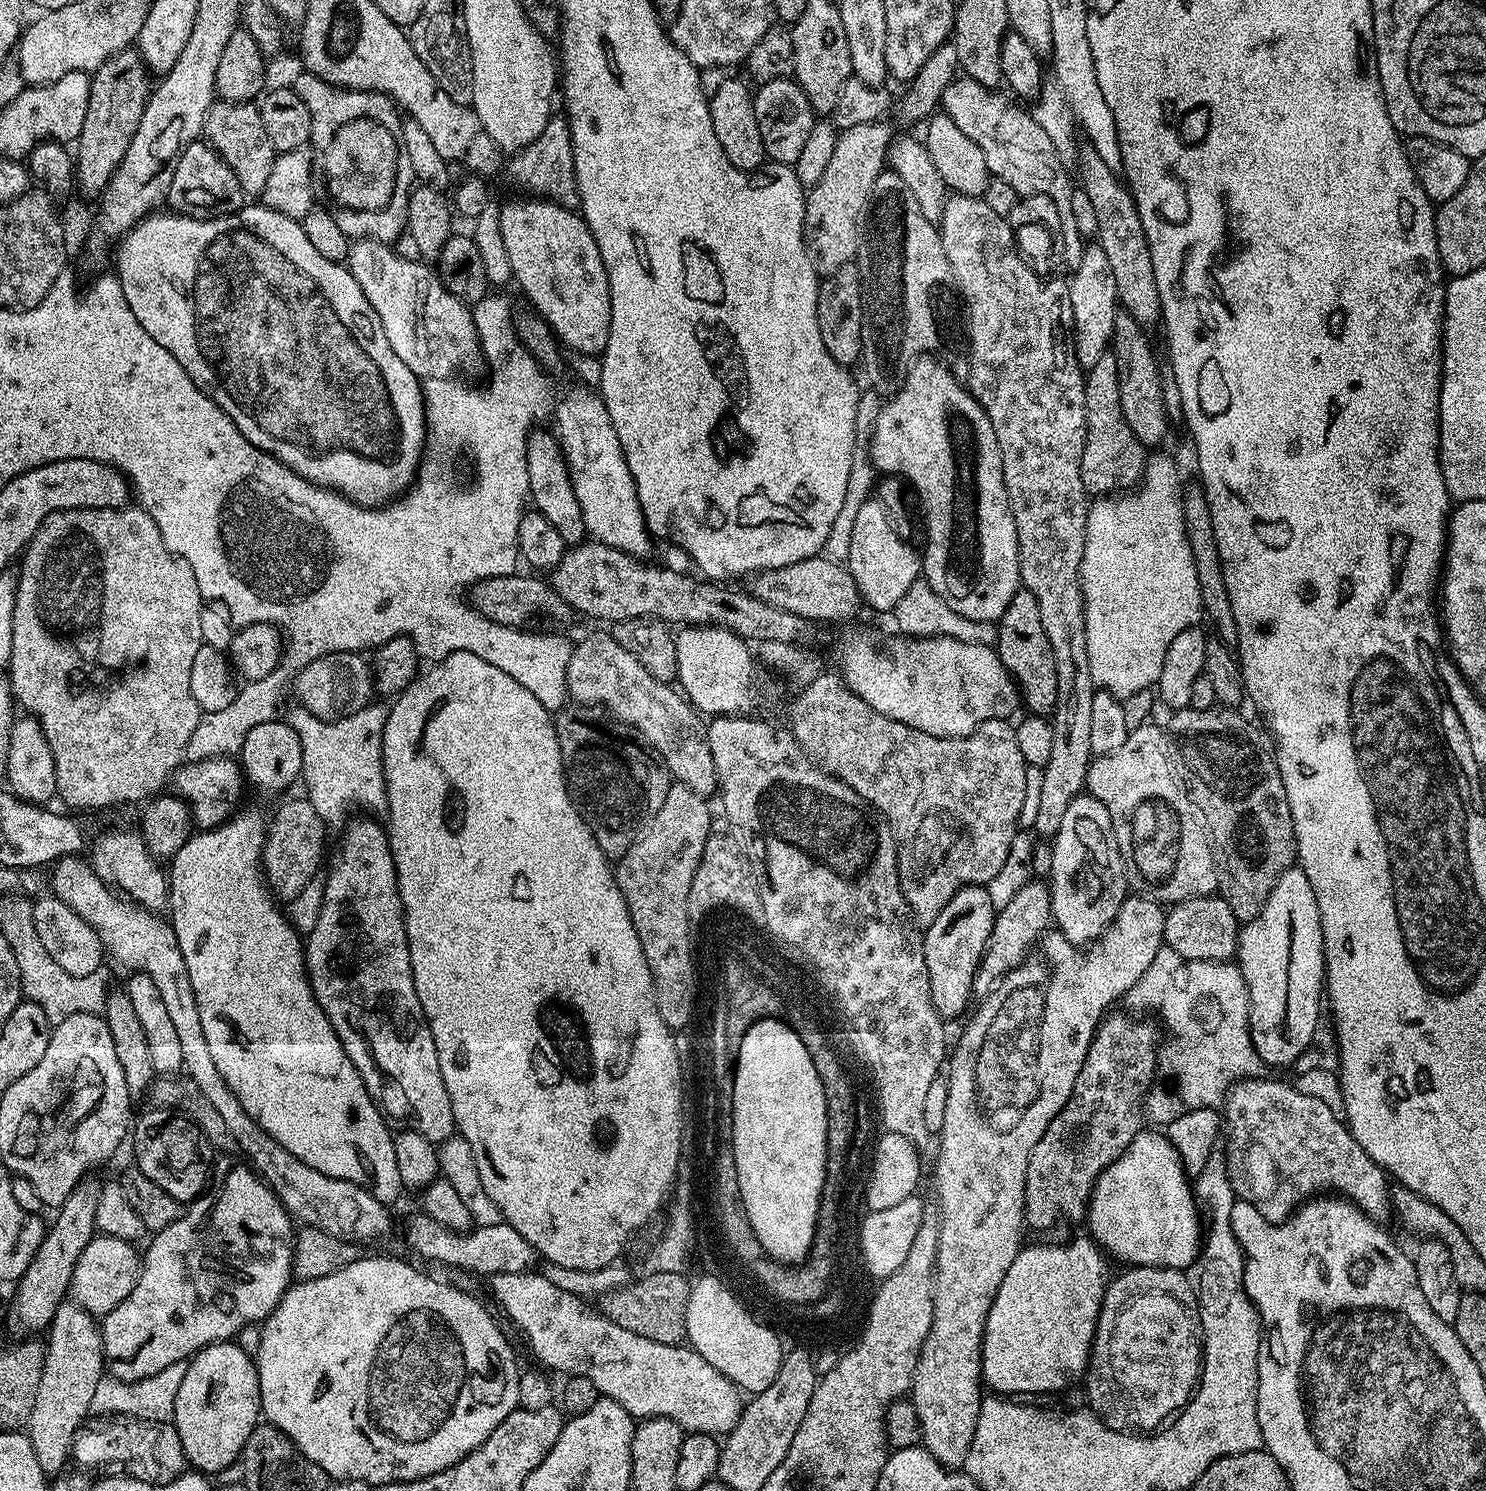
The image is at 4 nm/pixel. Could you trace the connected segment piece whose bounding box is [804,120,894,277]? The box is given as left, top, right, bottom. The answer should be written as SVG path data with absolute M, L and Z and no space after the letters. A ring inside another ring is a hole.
M884 120L843 129L822 178L807 193L804 201L804 244L821 277L842 270L842 266L857 259L866 231L866 213L874 182L885 171L888 147L893 139L892 128Z

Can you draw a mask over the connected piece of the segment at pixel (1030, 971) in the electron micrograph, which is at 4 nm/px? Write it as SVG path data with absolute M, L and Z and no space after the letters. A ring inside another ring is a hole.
M1129 894L1124 897L1118 914L1113 918L1110 927L1101 934L1099 940L1087 945L1077 946L1064 937L1059 930L1049 930L1036 941L1027 958L1017 968L1010 970L987 996L979 1001L980 1005L967 1017L968 1025L956 1044L956 1049L951 1049L950 1059L946 1064L946 1079L948 1081L948 1093L946 1094L946 1119L942 1122L942 1130L938 1133L940 1140L940 1153L936 1156L936 1200L940 1203L940 1237L938 1238L938 1258L936 1259L936 1281L934 1282L934 1318L930 1326L930 1334L920 1351L920 1361L914 1374L914 1382L910 1399L914 1410L918 1414L920 1422L920 1439L922 1447L934 1458L938 1458L948 1467L959 1469L963 1465L966 1454L970 1450L970 1442L974 1438L974 1426L978 1426L978 1410L982 1399L982 1350L984 1344L984 1327L986 1318L990 1314L992 1299L998 1294L998 1286L1010 1270L1010 1262L1020 1253L1024 1232L1026 1233L1026 1221L1024 1219L1024 1191L1026 1190L1026 1166L1032 1153L1032 1148L1046 1134L1046 1126L1057 1114L1064 1109L1074 1086L1078 1082L1078 1074L1086 1062L1086 1054L1092 1045L1092 1038L1104 1019L1108 1008L1116 999L1127 997L1128 991L1146 974L1150 962L1154 962L1154 954L1158 954L1164 943L1164 913L1160 901L1151 900L1149 896Z

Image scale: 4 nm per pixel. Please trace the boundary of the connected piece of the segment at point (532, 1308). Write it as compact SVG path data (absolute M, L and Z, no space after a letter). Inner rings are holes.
M536 1270L497 1274L491 1277L490 1284L497 1306L504 1311L505 1318L524 1335L529 1350L545 1364L545 1369L564 1372L565 1377L590 1378L601 1397L618 1402L618 1406L622 1406L622 1410L634 1418L665 1416L684 1429L685 1433L711 1432L717 1438L723 1438L734 1430L742 1411L741 1389L730 1378L714 1370L714 1366L710 1366L710 1362L706 1362L706 1358L702 1358L702 1354L690 1346L650 1342L650 1338L642 1338L642 1334L634 1334L634 1330L622 1330L622 1326L610 1322L610 1318L606 1318L603 1312L595 1307L587 1308L589 1305L583 1299L558 1289Z

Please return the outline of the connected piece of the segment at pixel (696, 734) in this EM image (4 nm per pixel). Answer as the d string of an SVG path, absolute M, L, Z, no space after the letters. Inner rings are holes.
M607 631L596 632L573 647L566 678L569 697L575 703L599 706L635 728L643 743L664 759L675 783L690 786L690 790L705 798L717 791L716 767L701 713L672 684L650 678L642 662Z

